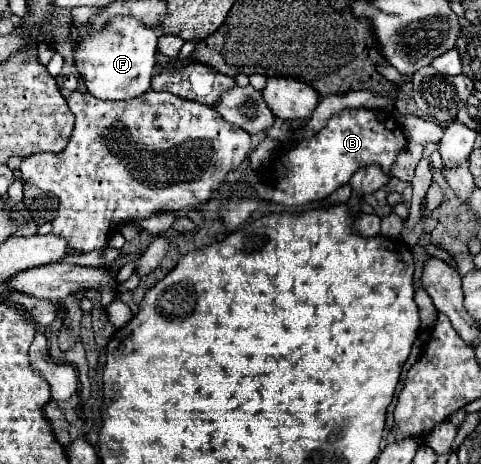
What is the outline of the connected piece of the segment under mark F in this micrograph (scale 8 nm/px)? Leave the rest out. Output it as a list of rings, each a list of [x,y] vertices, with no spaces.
[[[130,16],[114,18],[102,32],[88,34],[80,46],[74,48],[76,66],[88,92],[102,100],[128,100],[148,92],[156,64],[156,40],[158,36],[152,28]]]

